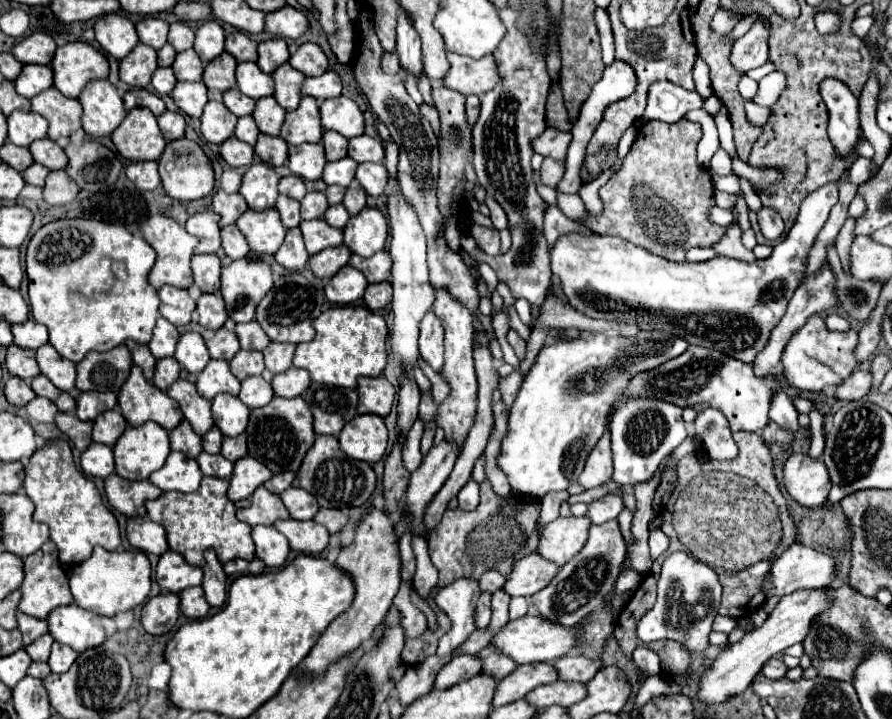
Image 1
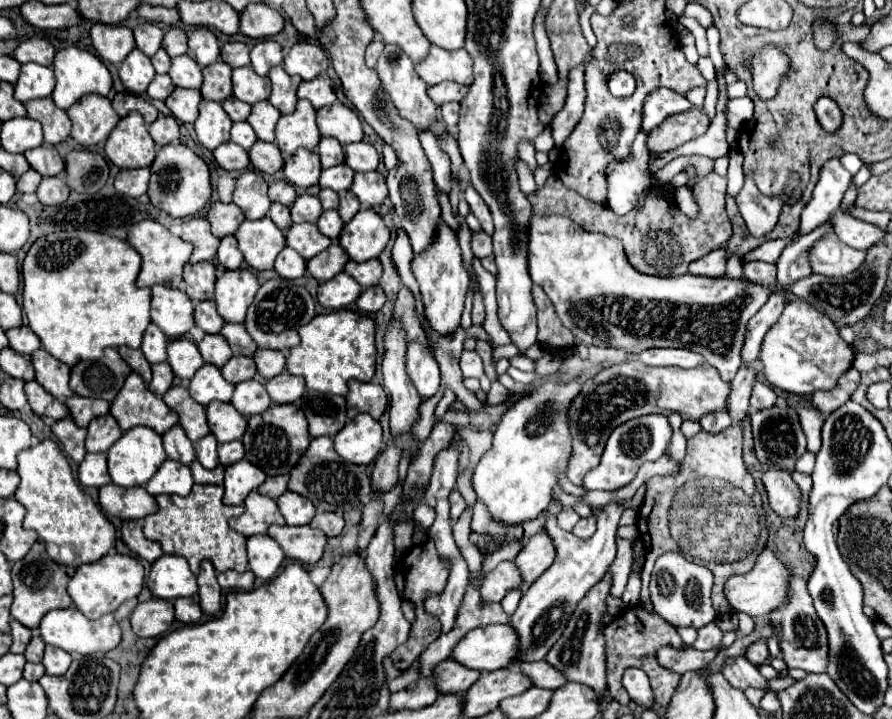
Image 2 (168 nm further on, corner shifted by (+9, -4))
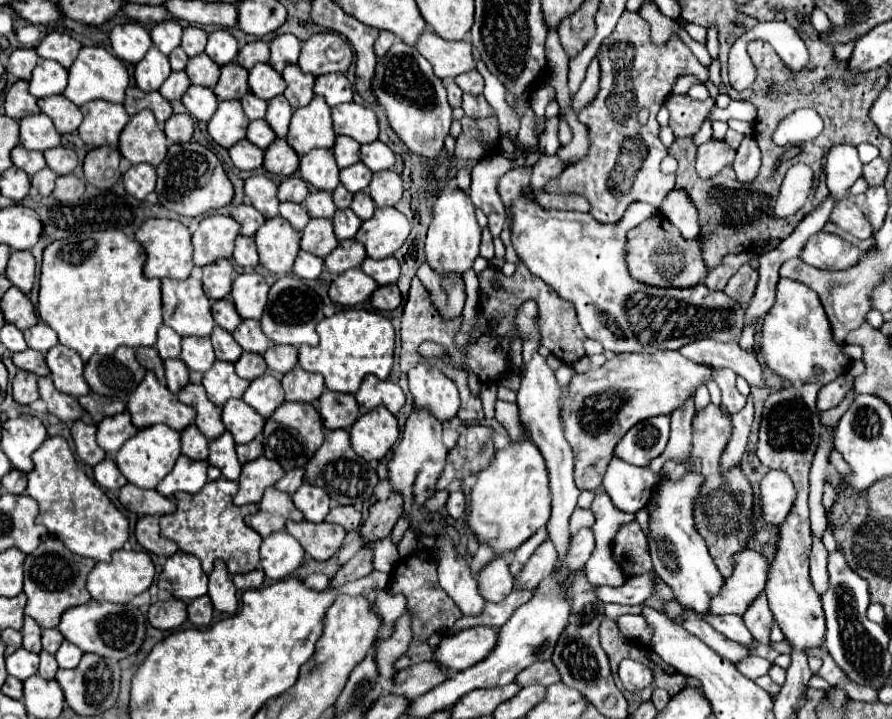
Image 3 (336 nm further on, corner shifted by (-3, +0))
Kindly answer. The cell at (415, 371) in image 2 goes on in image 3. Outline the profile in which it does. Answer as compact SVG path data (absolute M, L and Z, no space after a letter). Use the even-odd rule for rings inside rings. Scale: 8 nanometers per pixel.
M420 363L412 373L408 373L408 381L416 409L426 409L440 423L456 417L460 407L458 389L436 367Z

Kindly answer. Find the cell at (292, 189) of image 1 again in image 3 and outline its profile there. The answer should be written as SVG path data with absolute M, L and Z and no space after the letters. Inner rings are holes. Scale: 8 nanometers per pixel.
M298 175L286 177L280 187L278 187L278 199L280 201L292 201L292 203L302 203L310 193L310 187L304 179L300 179Z

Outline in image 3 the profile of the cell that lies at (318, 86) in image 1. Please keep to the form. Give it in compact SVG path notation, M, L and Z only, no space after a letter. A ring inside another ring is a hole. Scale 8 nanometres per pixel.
M328 73L328 75L316 77L314 93L322 95L330 107L336 107L340 103L352 101L352 85L346 79L346 75Z

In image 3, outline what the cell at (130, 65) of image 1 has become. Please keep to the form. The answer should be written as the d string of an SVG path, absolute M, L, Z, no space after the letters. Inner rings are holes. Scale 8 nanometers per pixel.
M150 47L146 57L140 63L136 63L134 79L142 91L158 91L170 73L172 69L168 57L160 53L156 47Z

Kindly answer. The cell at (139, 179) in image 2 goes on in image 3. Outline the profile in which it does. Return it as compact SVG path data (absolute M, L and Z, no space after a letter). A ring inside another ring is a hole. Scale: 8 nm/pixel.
M140 163L140 165L132 165L124 175L122 175L126 193L136 197L136 199L144 199L148 193L154 191L156 185L156 169L148 163Z

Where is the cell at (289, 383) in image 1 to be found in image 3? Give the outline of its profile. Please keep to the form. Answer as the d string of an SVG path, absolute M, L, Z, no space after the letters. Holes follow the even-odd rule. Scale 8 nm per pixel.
M300 365L282 377L282 385L286 391L286 401L302 401L314 403L324 393L324 377L304 371Z

